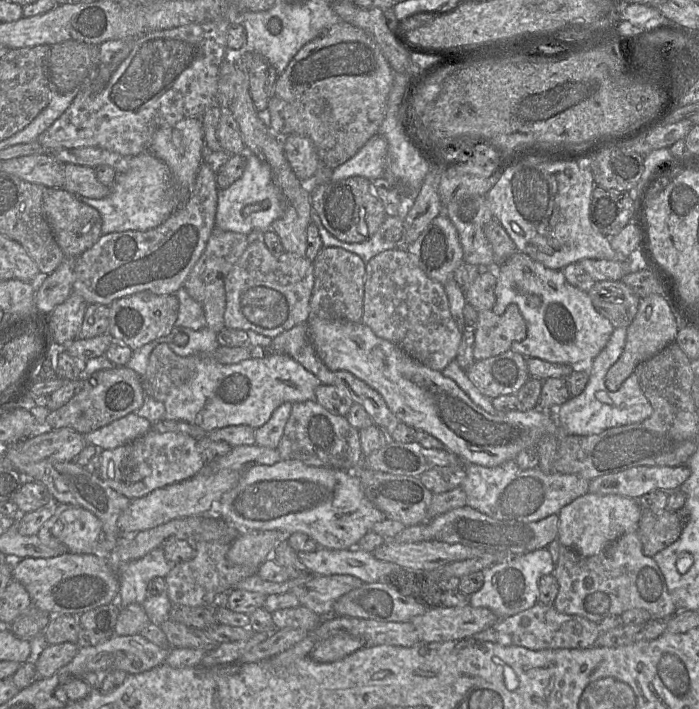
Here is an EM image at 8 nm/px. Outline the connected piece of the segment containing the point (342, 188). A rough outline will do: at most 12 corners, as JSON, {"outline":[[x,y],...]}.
{"outline":[[371,181],[309,189],[314,212],[340,241],[369,240],[387,217]]}

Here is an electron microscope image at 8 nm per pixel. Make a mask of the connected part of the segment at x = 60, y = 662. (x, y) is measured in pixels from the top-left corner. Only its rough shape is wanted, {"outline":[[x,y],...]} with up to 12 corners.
{"outline":[[76,643],[47,644],[34,657],[39,679],[70,663]]}

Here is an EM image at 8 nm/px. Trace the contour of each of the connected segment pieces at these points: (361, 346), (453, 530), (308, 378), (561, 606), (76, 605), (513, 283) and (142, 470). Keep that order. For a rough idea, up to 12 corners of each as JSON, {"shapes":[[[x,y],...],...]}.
{"shapes":[[[310,317],[332,371],[465,463],[515,460],[556,413],[490,414],[452,379],[362,322]],[[466,505],[429,523],[434,540],[521,555],[558,539],[559,515],[502,521]],[[287,354],[205,355],[163,402],[206,432],[257,429],[320,384]],[[637,531],[582,556],[560,544],[553,606],[599,624],[677,612]],[[99,552],[21,558],[12,579],[50,615],[111,603]],[[517,251],[496,267],[510,350],[589,371],[614,327],[563,271]],[[150,429],[100,450],[100,477],[129,500],[205,467],[198,440]]]}

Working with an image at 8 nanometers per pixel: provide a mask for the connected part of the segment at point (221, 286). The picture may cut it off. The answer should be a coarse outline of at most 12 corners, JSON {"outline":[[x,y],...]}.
{"outline":[[214,228],[184,282],[206,327],[225,328],[225,278],[247,235]]}

